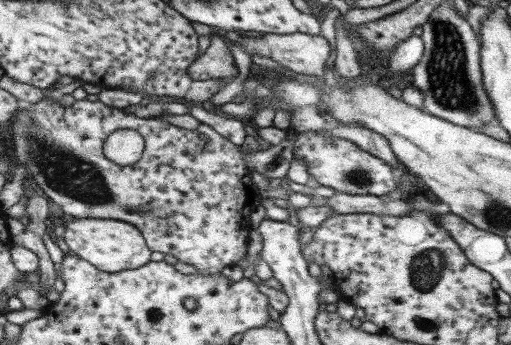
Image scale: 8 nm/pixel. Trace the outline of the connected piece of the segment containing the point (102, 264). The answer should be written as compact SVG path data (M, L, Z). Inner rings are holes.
M74 218L65 225L62 238L77 256L95 264L99 270L118 271L139 269L151 262L153 250L142 231L135 224L116 219Z

